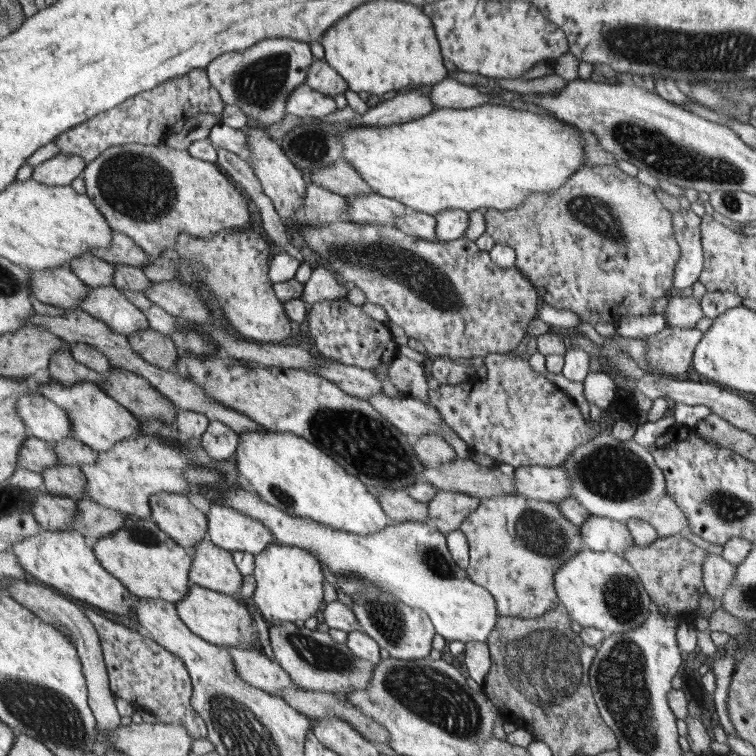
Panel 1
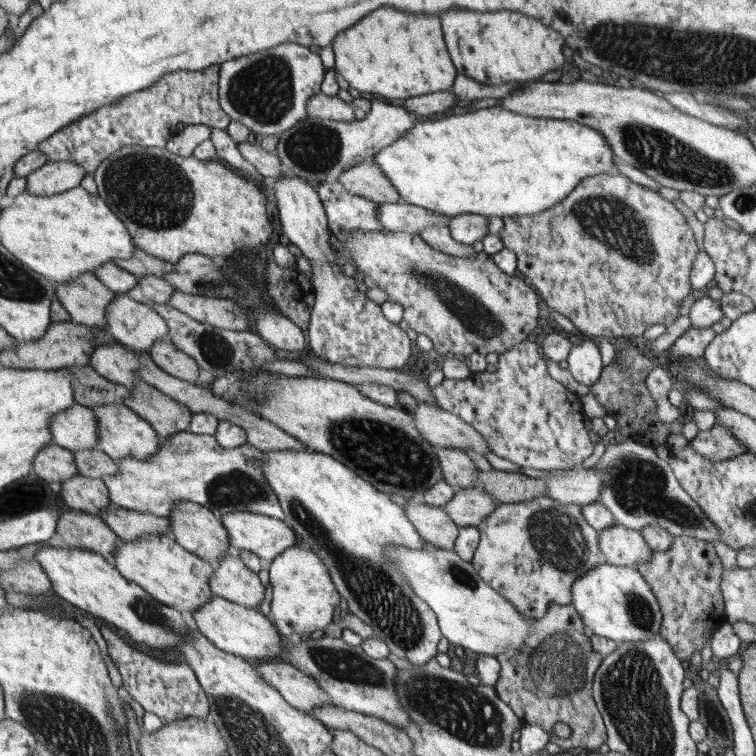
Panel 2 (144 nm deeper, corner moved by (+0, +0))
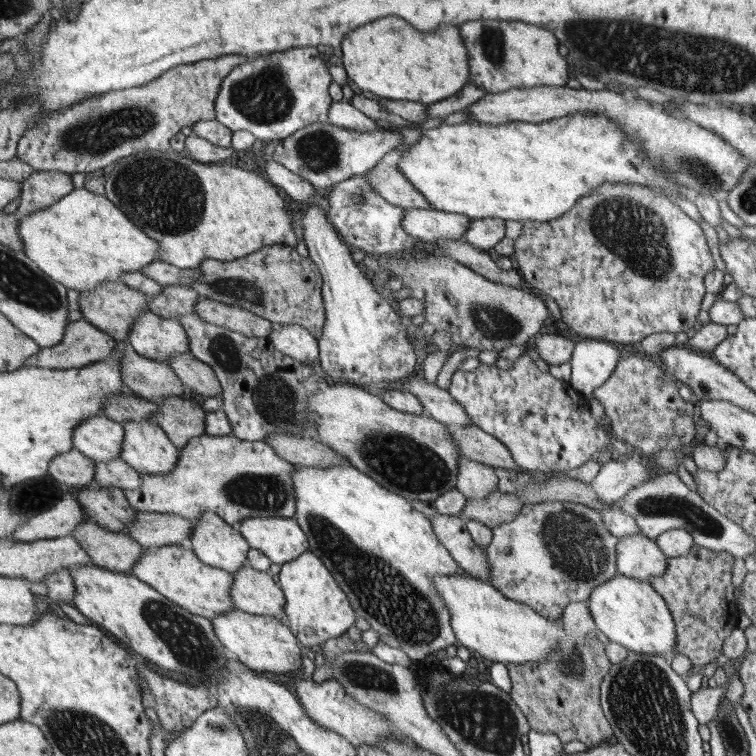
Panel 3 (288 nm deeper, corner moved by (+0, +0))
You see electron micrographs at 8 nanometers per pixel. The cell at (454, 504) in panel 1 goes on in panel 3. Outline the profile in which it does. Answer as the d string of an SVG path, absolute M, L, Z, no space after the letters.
M493 492L485 496L485 500L465 500L465 508L461 510L459 518L481 522L487 528L499 526L501 522L511 522L525 504L517 500L517 494Z

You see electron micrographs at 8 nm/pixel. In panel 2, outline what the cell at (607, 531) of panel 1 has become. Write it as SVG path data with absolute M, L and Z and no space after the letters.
M617 524L599 532L599 550L605 564L629 566L633 570L643 562L651 562L653 554L641 532Z

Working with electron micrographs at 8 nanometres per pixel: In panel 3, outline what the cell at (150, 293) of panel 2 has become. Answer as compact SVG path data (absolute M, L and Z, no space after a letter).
M161 286L161 294L155 298L147 298L147 306L151 308L153 314L173 320L181 314L195 314L195 304L197 304L197 292L183 288L183 286Z

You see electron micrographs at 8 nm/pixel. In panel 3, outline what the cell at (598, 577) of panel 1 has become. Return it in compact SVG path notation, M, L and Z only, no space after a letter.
M617 574L609 582L597 586L585 602L589 602L589 614L599 628L599 634L603 632L609 642L615 642L629 652L657 654L667 660L673 658L677 644L675 622L665 600L651 588L649 582Z

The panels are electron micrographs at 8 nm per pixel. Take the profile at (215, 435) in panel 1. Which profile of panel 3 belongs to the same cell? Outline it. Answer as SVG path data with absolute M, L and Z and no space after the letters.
M181 314L177 320L189 338L189 354L211 368L223 388L221 410L233 428L229 436L245 442L263 442L271 432L319 438L317 426L309 422L307 408L311 396L319 392L317 382L321 382L321 376L313 372L311 364L281 356L269 338L247 338L239 332L213 326L195 314Z

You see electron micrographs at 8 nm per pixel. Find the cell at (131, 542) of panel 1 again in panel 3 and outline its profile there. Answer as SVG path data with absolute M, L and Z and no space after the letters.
M177 544L159 546L155 554L149 554L145 550L139 562L135 562L131 574L141 582L147 582L159 594L167 596L173 604L207 620L217 618L235 608L235 602L231 602L231 588L235 584L235 576L221 568L203 564L193 552L187 552Z

